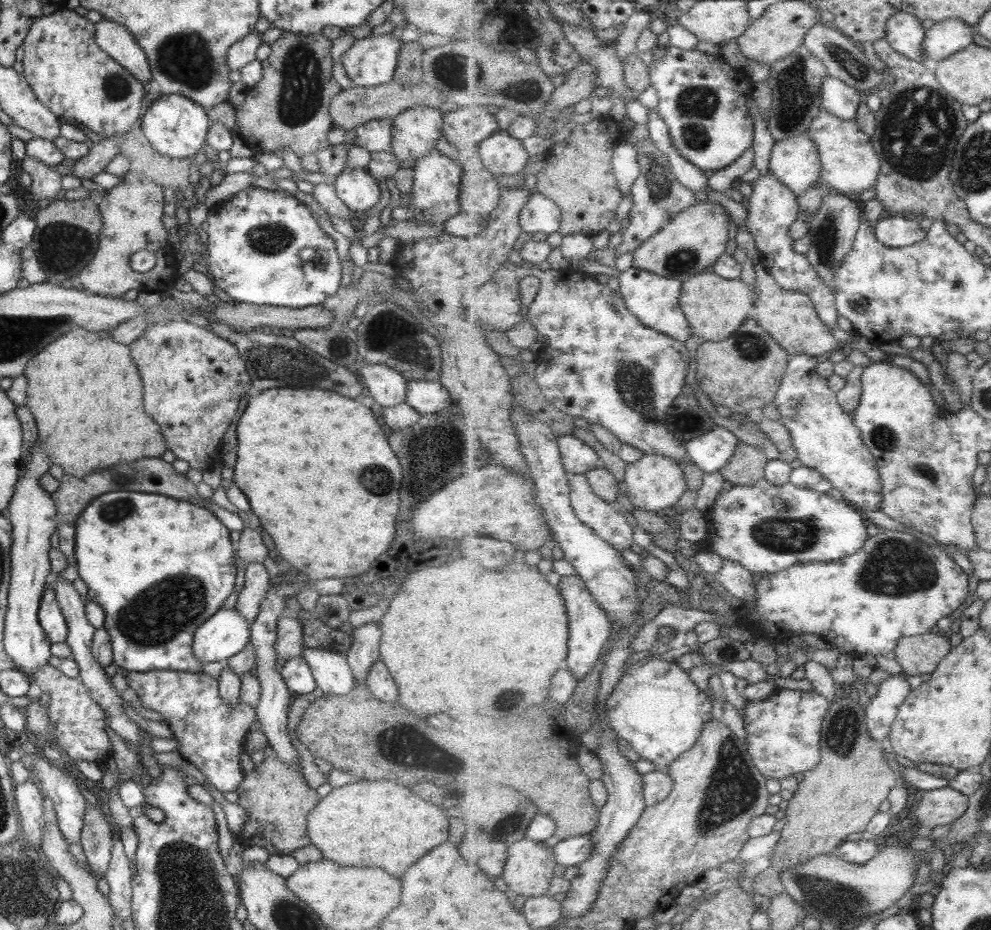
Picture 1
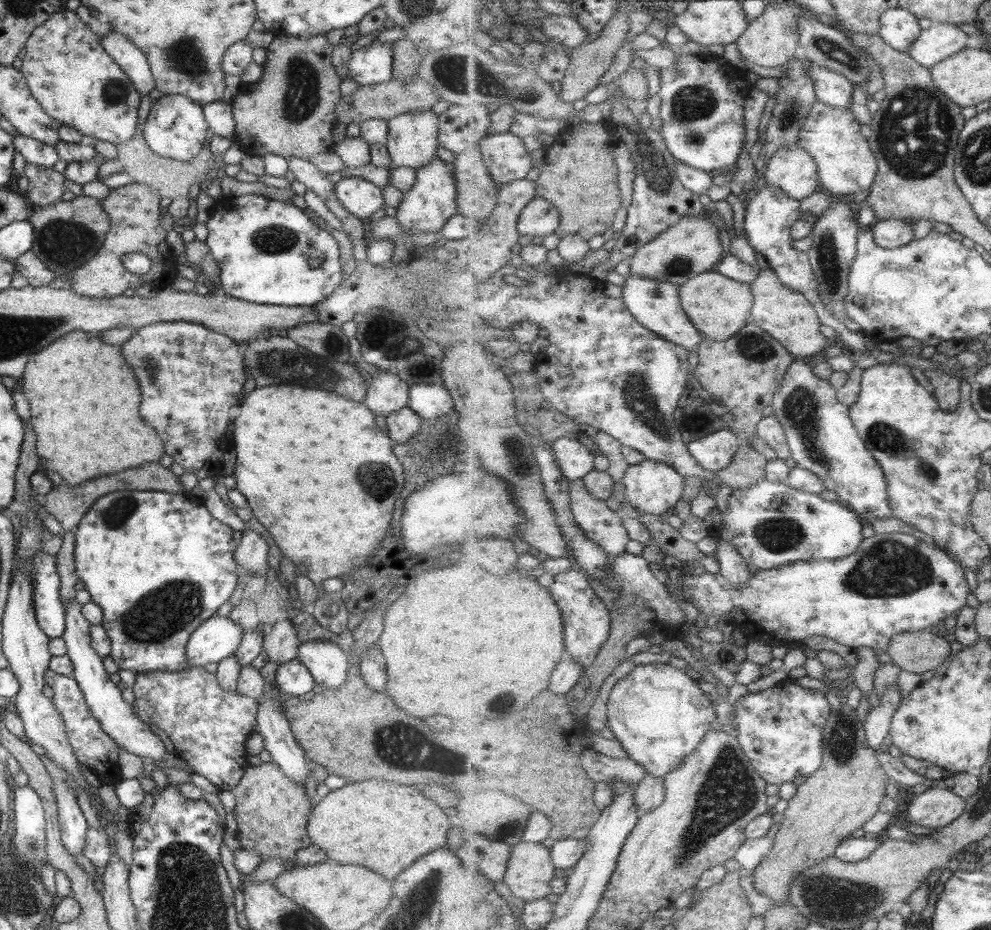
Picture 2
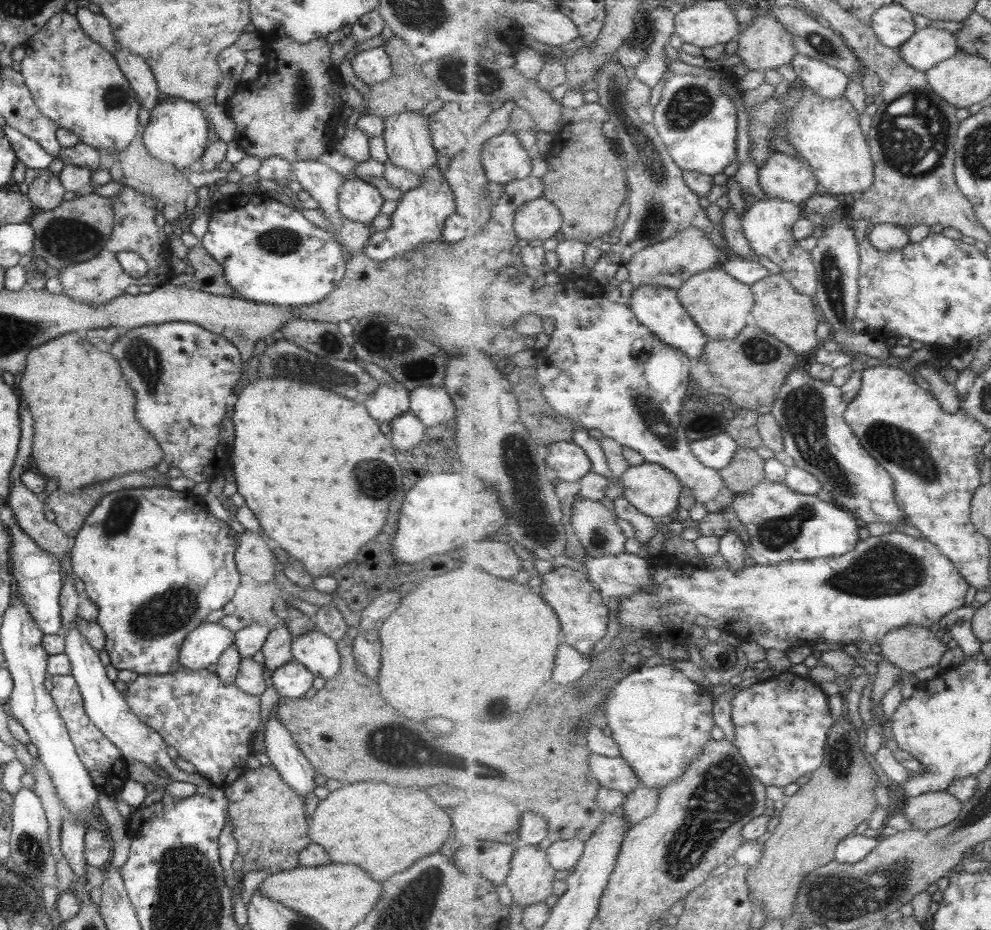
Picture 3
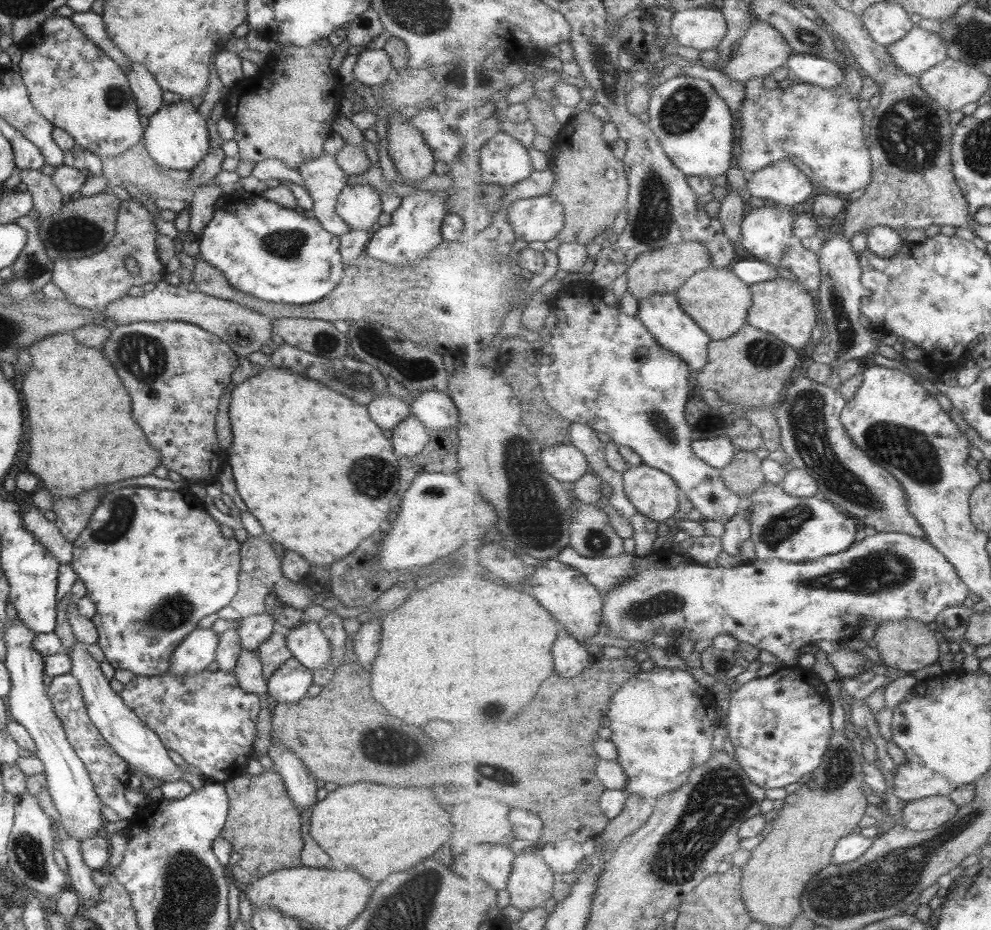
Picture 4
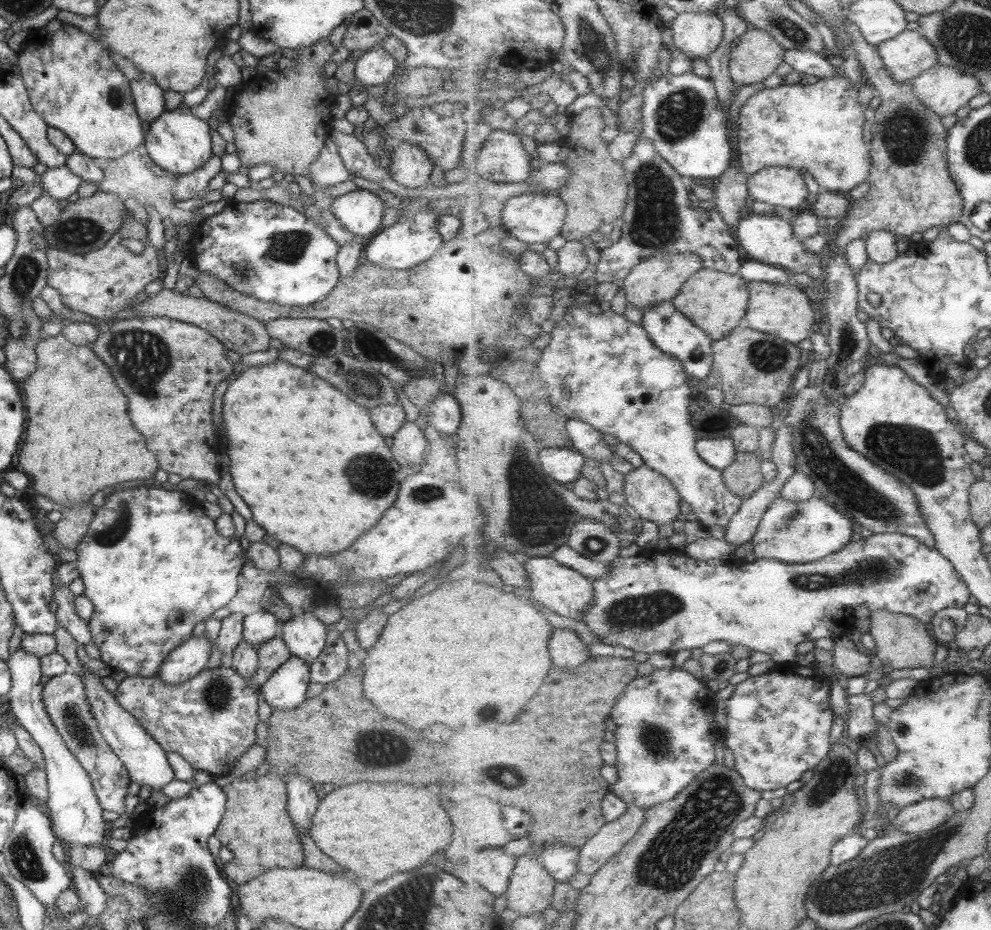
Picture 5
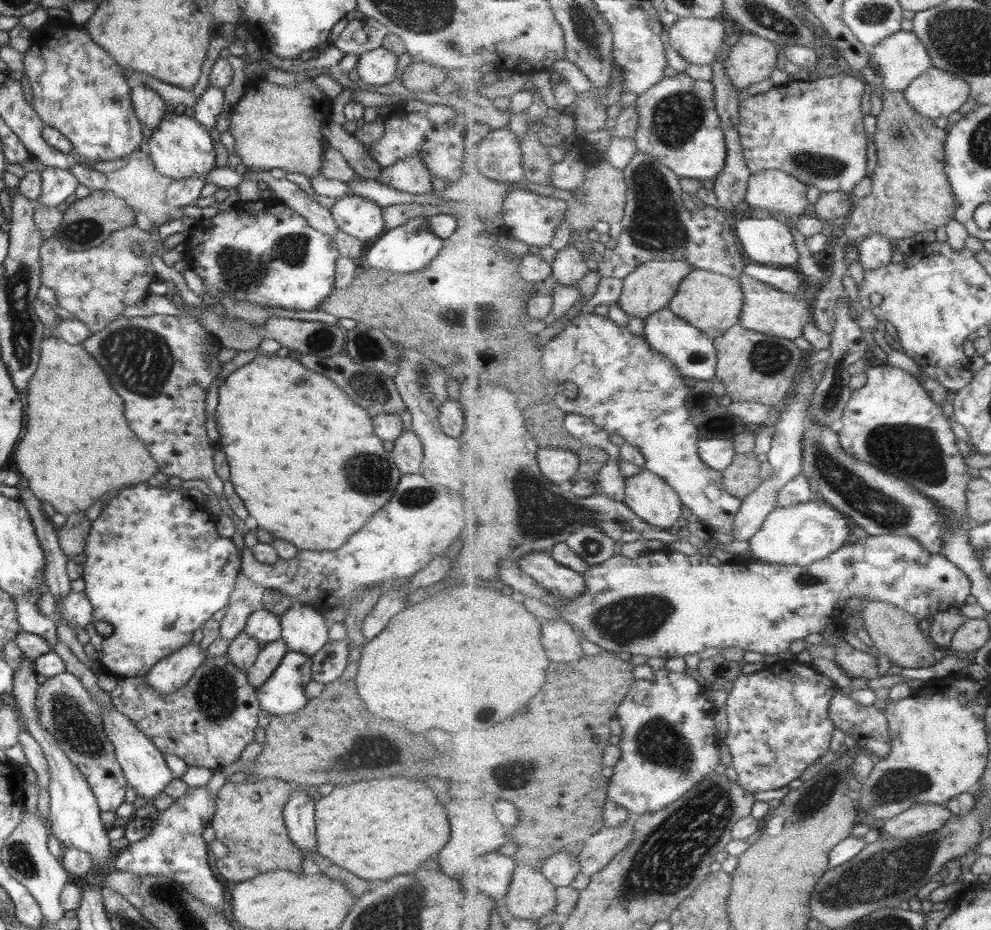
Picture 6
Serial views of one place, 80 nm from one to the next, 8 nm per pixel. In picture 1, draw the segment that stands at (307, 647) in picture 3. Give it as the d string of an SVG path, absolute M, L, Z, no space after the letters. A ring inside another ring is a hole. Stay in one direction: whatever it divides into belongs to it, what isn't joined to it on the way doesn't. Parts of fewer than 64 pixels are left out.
M303 648L301 655L323 695L346 695L352 689L354 678L343 653L331 648Z

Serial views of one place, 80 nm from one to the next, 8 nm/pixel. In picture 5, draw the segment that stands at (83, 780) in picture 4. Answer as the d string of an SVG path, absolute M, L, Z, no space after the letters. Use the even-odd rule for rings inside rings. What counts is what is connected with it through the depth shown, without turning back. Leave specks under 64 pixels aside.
M19 647L10 654L6 663L10 672L11 687L5 697L6 708L4 711L15 724L30 734L30 737L41 749L48 792L44 810L50 820L54 836L68 848L95 846L96 844L106 845L108 822L101 818L103 809L95 796L90 778L61 742L59 734L53 728L45 712L41 698L43 686L39 684L42 676L39 659Z

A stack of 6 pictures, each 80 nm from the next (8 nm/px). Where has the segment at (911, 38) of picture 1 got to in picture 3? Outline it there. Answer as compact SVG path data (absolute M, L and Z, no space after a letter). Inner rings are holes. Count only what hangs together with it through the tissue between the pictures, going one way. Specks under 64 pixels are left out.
M899 3L881 7L873 15L872 27L883 44L896 49L903 47L917 30L913 13Z

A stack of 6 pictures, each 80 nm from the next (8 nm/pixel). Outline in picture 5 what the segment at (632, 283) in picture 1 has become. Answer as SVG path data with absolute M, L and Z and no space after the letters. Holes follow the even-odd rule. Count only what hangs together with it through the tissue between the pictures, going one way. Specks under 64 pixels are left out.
M664 300L645 310L642 324L657 348L675 355L683 362L685 370L692 377L693 382L697 382L697 380L704 382L712 373L714 363L712 337L700 325L696 325L692 320L689 320L689 317L685 316L685 313L681 312L672 300Z

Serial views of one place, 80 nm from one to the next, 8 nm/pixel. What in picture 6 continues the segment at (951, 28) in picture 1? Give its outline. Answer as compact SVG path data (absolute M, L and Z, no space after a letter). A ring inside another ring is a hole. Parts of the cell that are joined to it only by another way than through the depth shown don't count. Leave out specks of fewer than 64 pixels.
M913 30L899 31L895 35L888 36L887 39L874 45L871 52L869 67L858 75L869 84L870 90L880 92L881 98L883 98L883 90L904 91L918 76L933 67L929 50Z

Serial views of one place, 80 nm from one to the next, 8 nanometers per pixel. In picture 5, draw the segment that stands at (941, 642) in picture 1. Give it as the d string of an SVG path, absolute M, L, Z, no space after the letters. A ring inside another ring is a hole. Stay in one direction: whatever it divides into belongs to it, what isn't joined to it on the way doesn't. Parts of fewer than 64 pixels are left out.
M873 611L870 614L870 631L875 640L876 656L883 665L899 668L929 668L935 664L937 644L929 634L925 623L911 615L893 614L889 611Z

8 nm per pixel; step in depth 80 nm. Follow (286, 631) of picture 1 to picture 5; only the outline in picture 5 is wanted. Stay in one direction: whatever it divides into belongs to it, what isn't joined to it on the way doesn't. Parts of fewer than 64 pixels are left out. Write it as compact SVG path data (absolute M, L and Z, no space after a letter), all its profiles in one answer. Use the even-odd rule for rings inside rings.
M280 636L261 643L256 653L258 665L253 673L253 683L257 686L263 685L270 674L291 655Z

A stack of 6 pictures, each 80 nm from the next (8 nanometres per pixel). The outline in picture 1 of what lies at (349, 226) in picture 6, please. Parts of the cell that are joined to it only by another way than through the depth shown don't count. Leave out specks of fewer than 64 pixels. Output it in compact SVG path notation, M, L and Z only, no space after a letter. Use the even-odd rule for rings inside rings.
M344 168L333 185L338 200L353 212L366 213L379 202L377 181L365 168Z

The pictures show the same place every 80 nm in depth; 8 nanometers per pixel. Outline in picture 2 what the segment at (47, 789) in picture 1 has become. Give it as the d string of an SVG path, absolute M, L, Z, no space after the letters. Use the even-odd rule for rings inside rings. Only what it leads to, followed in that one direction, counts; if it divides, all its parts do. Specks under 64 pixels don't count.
M54 777L54 795L57 801L57 822L60 828L60 841L67 852L75 857L84 849L84 838L88 826L77 806L77 799L73 790L70 790L64 781Z

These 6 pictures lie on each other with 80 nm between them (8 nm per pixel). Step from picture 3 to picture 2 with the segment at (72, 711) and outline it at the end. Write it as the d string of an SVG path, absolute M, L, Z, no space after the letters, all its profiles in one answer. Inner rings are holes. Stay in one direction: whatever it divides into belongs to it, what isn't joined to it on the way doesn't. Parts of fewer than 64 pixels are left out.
M47 669L44 674L44 684L53 691L52 703L62 718L64 731L75 758L79 763L85 764L101 784L117 784L121 779L117 766L118 746L100 729L100 724L89 712L76 680L72 677L59 676Z

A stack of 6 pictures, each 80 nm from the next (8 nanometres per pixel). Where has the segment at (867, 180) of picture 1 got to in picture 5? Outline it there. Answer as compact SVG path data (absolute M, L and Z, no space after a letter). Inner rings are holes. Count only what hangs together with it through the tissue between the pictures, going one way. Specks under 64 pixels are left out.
M841 72L828 79L764 87L751 95L740 108L737 121L739 161L744 172L752 175L774 166L796 168L799 172L809 172L820 188L832 193L847 193L861 182L867 182L873 165L870 147L863 138L865 108L859 104L860 85Z

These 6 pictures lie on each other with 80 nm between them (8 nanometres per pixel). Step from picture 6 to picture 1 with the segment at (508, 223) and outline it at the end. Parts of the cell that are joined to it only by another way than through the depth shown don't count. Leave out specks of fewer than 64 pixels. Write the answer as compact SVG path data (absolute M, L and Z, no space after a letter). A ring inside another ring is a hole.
M533 193L521 212L520 223L525 232L556 233L562 225L561 208L544 194Z

